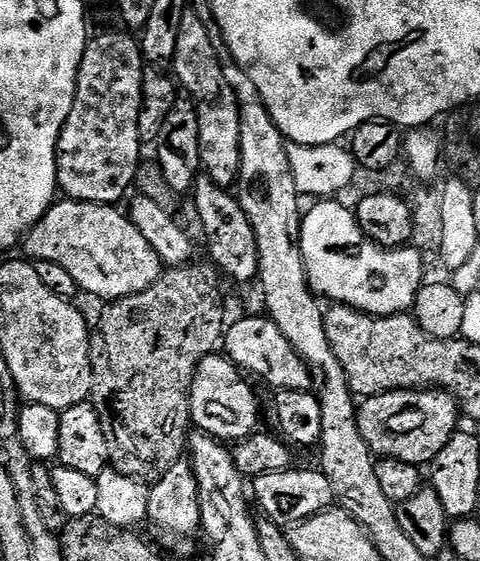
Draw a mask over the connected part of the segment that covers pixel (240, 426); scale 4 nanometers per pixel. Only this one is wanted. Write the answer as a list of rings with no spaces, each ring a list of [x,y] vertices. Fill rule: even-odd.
[[[214,354],[203,358],[193,375],[189,395],[189,414],[192,423],[209,436],[216,436],[222,442],[245,440],[258,431],[257,396],[248,384],[240,368],[224,355]]]

